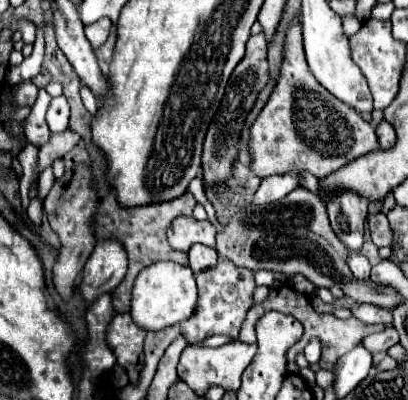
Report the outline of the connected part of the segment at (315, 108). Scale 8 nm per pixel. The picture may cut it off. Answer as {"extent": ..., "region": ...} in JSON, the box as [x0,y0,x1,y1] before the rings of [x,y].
{"extent":[251,21,379,177],"region":[[[293,21],[285,39],[281,79],[251,127],[253,171],[259,177],[269,177],[275,173],[297,173],[305,169],[315,177],[327,177],[349,161],[377,149],[379,141],[371,123],[363,121],[357,111],[349,109],[349,105],[337,101],[309,71],[303,53],[301,27]]]}

